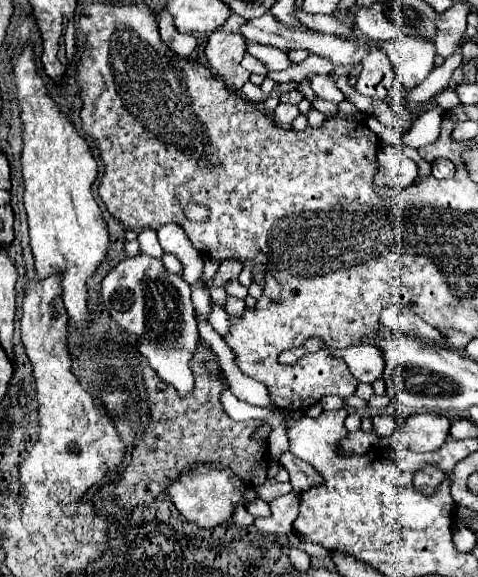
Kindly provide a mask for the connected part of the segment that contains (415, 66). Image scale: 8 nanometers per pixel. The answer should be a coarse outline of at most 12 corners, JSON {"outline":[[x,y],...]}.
{"outline":[[402,37],[380,47],[406,91],[434,69],[430,39]]}

